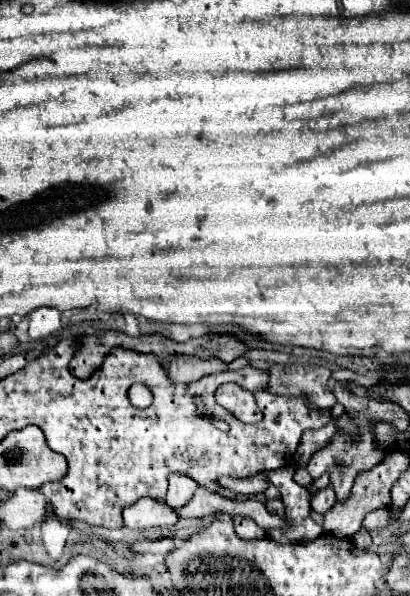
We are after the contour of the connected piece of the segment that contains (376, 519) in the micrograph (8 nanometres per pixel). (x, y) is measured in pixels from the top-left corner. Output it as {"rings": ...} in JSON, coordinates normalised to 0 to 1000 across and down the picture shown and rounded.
{"rings":[[[949,852],[917,854],[890,866],[883,883],[893,889],[932,889],[954,883],[951,867]]]}

